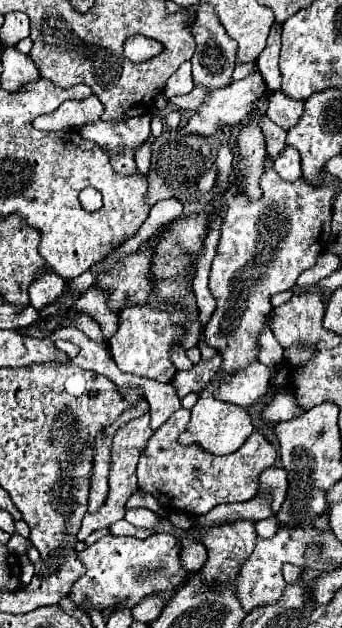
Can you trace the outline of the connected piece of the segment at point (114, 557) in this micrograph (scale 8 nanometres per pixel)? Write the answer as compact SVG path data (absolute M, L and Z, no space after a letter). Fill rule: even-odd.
M152 534L144 540L134 536L104 536L78 554L86 566L86 574L72 586L70 598L86 612L88 606L84 606L84 598L88 598L88 602L100 610L112 610L118 604L132 608L144 596L154 592L164 592L166 598L170 598L168 592L172 592L172 588L188 576L188 572L184 572L180 566L180 550L180 542L170 534Z

